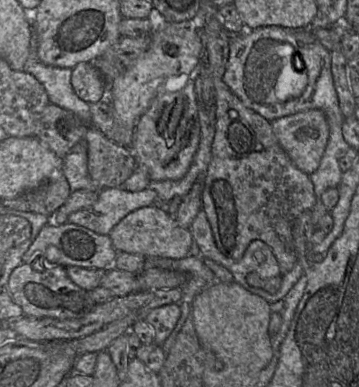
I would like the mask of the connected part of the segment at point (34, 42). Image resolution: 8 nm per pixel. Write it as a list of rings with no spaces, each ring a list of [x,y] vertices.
[[[31,29],[29,55],[23,71],[33,75],[44,87],[49,102],[79,116],[85,123],[91,124],[90,106],[81,100],[71,85],[70,68],[59,68],[46,65],[38,58],[38,39]]]

